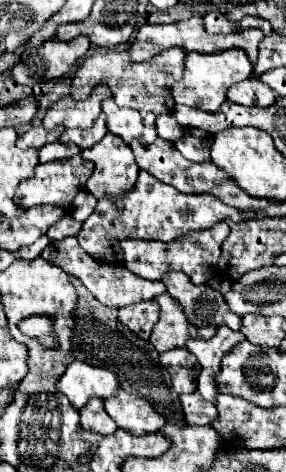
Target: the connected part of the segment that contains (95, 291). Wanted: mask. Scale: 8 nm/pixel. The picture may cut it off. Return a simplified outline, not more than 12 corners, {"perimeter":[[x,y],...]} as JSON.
{"perimeter":[[75,237],[51,241],[41,257],[75,275],[107,307],[167,293],[161,281],[103,267]]}

